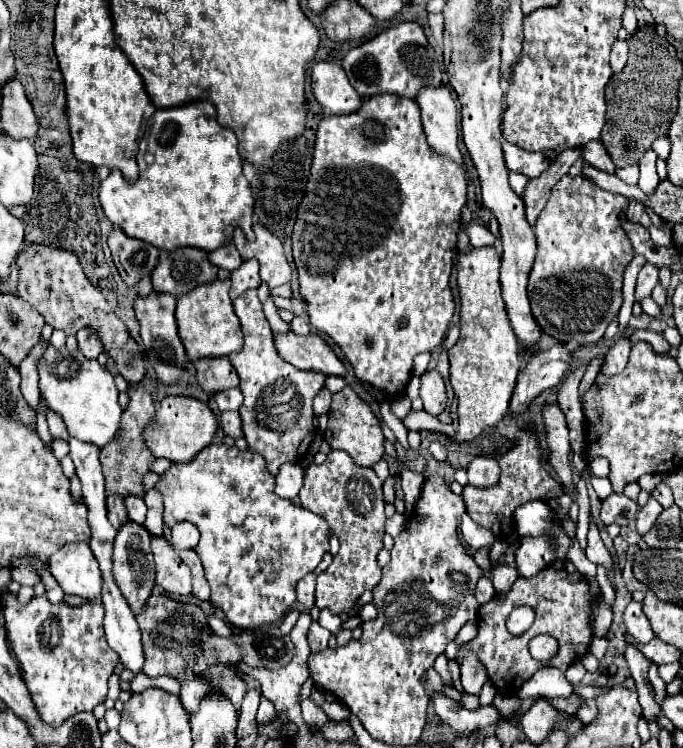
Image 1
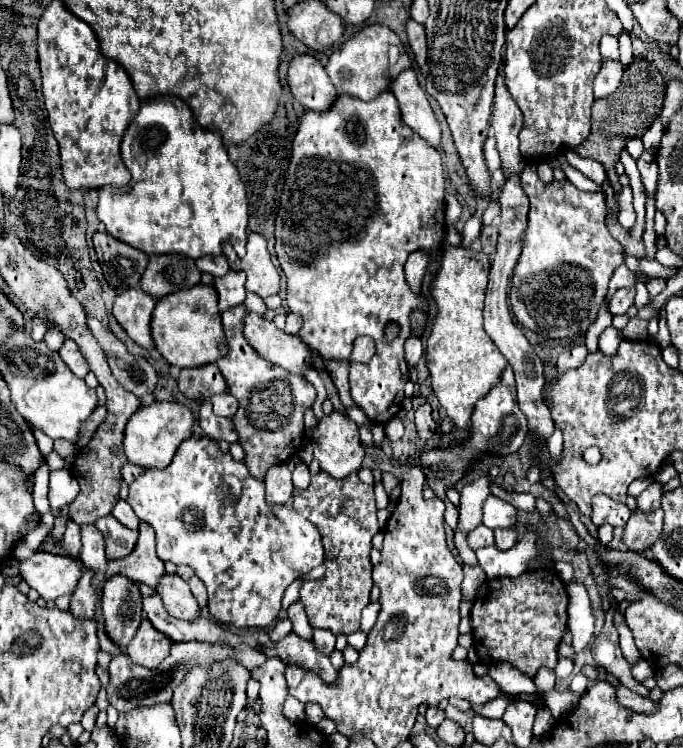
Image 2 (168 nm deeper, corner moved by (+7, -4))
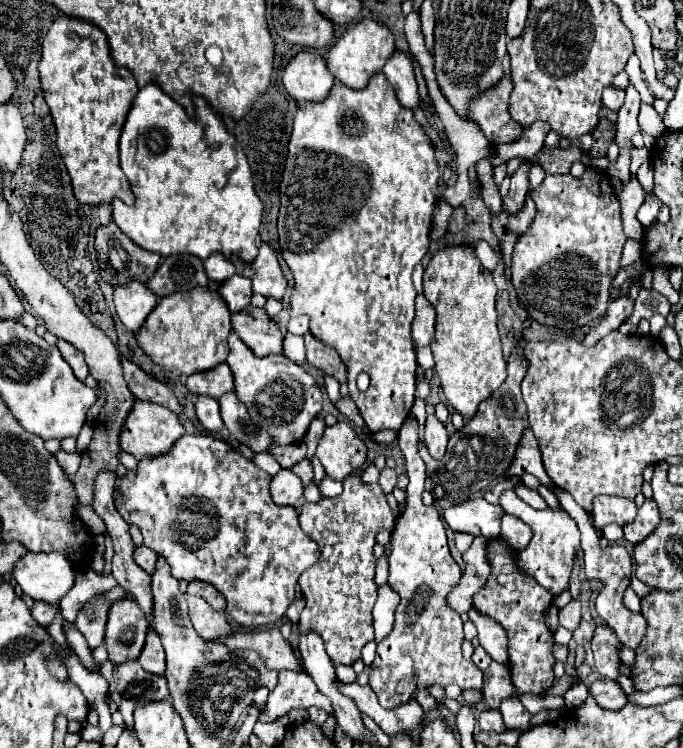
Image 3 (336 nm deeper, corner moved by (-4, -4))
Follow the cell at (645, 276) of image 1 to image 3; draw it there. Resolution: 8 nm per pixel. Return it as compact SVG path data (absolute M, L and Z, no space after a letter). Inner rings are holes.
M621 296L617 300L613 300L607 308L607 316L603 316L603 320L599 320L591 330L587 333L587 336L583 339L583 346L585 348L591 348L595 346L603 336L607 336L611 330L619 328L631 314L633 314L633 306L635 306L635 300L631 300L629 296Z

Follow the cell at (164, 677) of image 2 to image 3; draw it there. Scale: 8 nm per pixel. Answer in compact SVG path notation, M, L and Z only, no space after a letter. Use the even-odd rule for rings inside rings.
M107 660L101 664L101 674L109 680L109 694L117 702L127 728L133 728L133 710L139 704L169 700L171 696L167 678L145 672L137 660L123 664Z

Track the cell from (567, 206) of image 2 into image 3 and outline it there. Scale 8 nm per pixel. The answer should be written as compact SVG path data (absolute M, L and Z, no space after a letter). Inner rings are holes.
M587 168L585 174L581 178L573 178L571 174L547 174L545 180L535 188L531 190L531 198L535 200L535 206L537 206L537 216L531 224L531 228L527 230L527 236L521 236L515 244L515 250L513 250L513 286L517 290L517 298L521 302L521 306L529 312L529 316L533 320L537 320L539 324L545 324L545 326L553 326L553 328L567 328L567 330L573 330L573 328L581 328L581 326L587 326L599 318L605 316L607 312L607 304L609 304L609 292L613 288L613 278L615 274L619 272L621 268L621 250L623 250L623 244L627 240L625 232L623 232L623 226L621 226L621 210L619 210L619 200L615 198L613 194L613 188L609 184L609 180L605 176L599 176L593 168Z

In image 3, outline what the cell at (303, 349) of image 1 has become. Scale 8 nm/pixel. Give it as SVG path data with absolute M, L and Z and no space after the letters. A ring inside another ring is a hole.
M247 306L243 312L233 314L231 320L233 330L241 340L245 340L255 356L263 358L271 354L283 354L283 334L263 308Z

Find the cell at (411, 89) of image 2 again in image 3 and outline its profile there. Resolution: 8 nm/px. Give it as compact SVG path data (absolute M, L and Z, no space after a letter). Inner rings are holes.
M397 52L395 56L391 56L391 60L383 68L383 74L387 76L391 86L395 88L395 94L397 94L399 102L403 104L403 108L415 110L421 106L413 62L407 54Z

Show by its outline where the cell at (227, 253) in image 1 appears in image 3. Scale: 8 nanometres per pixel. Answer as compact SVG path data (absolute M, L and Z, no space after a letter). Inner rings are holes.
M211 254L207 260L205 260L205 272L211 280L215 282L223 282L227 278L231 278L233 274L237 274L235 266L231 260L223 258L221 254Z

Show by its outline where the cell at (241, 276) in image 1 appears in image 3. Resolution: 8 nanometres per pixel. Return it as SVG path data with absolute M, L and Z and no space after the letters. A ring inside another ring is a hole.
M235 274L231 280L221 282L219 294L221 294L221 298L227 302L231 314L241 312L243 308L247 308L247 306L251 304L251 296L253 296L251 280L247 280L245 276Z

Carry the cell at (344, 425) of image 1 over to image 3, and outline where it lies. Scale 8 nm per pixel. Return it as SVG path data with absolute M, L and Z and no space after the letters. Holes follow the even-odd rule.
M343 420L325 428L315 456L321 460L327 476L333 480L345 480L365 464L367 446L355 428Z

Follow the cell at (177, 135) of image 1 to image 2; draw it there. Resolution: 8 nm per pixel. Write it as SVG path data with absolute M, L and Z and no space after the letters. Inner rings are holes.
M160 96L160 100L148 100L148 104L142 102L122 136L120 156L124 166L130 170L132 180L120 190L108 186L100 188L98 218L104 222L108 234L146 254L180 252L196 260L208 254L222 254L222 242L230 240L236 254L244 256L248 226L248 200L244 182L240 180L238 168L228 158L220 132L200 128L194 122L192 110L180 98Z

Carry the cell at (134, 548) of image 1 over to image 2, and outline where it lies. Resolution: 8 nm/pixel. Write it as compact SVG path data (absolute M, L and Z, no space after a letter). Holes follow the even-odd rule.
M112 576L104 584L102 614L108 638L118 648L126 648L142 622L142 594L136 584L124 576Z

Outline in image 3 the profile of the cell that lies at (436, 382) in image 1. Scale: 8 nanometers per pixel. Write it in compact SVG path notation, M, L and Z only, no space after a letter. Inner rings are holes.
M427 416L427 422L425 422L425 430L423 430L423 438L425 438L425 444L427 444L427 450L433 458L441 458L445 448L447 448L447 430L445 430L445 424L437 420L437 416Z

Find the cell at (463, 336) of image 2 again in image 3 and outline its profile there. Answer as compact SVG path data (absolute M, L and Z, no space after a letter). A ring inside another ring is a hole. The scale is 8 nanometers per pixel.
M459 244L443 248L433 254L425 268L423 294L437 310L437 332L431 342L435 372L449 404L469 422L477 414L477 406L491 398L507 378L507 360L497 328L497 286L493 274L483 268L471 246Z

